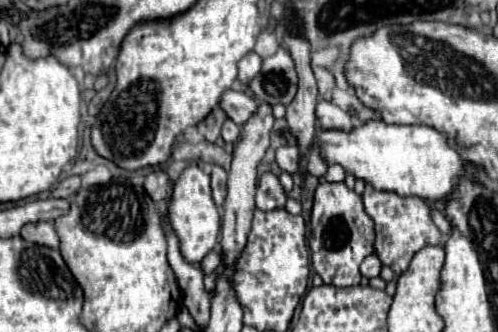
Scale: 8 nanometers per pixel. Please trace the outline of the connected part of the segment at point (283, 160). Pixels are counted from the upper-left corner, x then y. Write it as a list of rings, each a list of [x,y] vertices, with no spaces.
[[[284,145],[276,151],[276,163],[280,165],[282,171],[294,175],[300,167],[300,153],[296,145]]]

